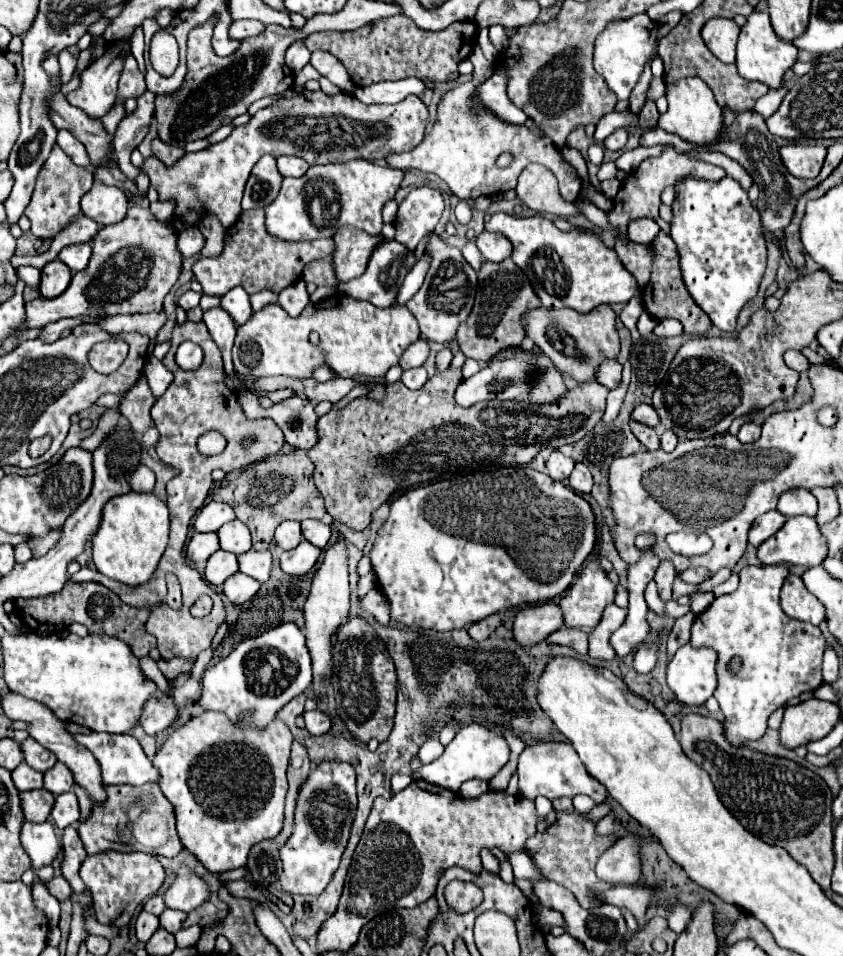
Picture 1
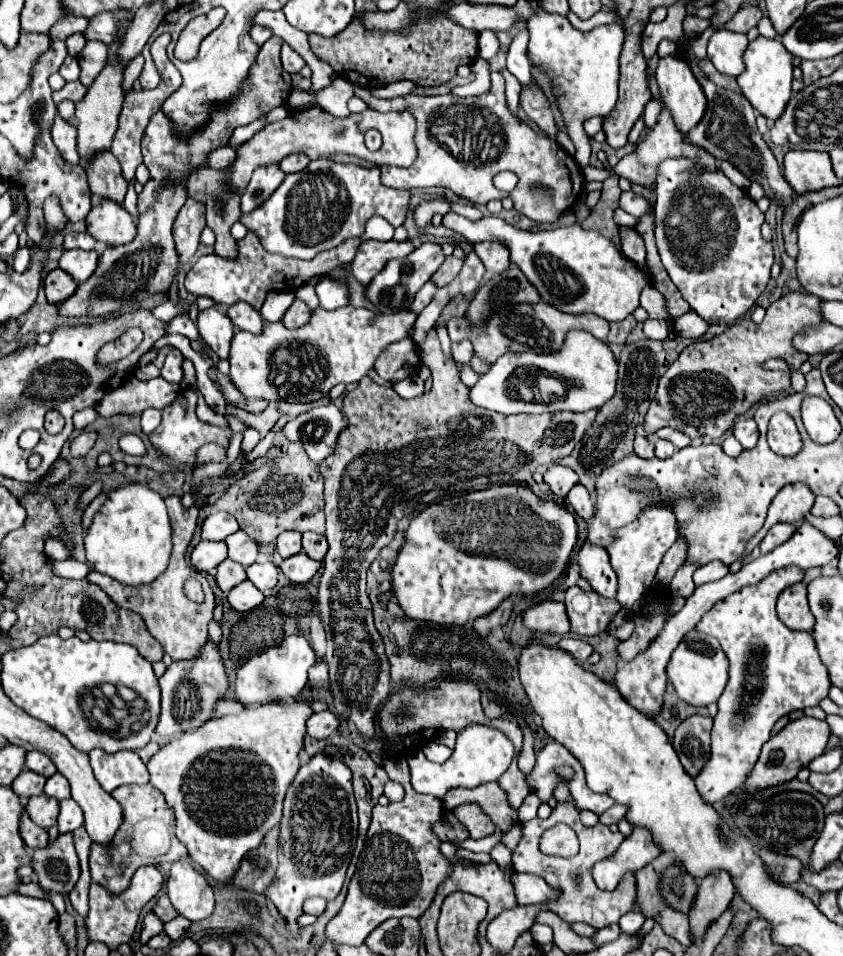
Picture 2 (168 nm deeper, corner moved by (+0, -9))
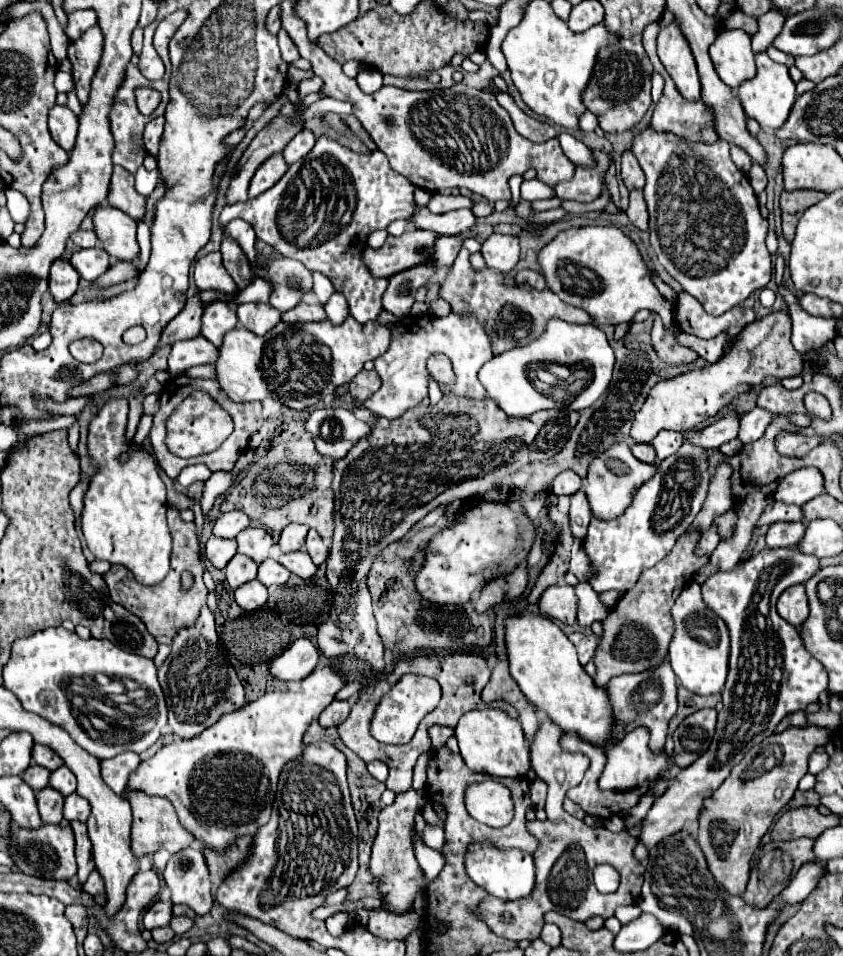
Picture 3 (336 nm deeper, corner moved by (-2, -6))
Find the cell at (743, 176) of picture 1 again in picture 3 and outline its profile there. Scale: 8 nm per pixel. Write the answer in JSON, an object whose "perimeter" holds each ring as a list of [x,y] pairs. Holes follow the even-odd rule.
{"perimeter":[[[730,146],[730,154],[732,154],[732,162],[738,166],[738,170],[742,170],[744,174],[748,174],[750,166],[752,166],[750,156],[742,148],[738,148],[738,146]]]}

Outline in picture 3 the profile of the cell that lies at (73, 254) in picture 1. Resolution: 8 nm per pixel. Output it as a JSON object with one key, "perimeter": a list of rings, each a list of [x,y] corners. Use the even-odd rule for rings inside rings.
{"perimeter":[[[102,248],[78,250],[72,254],[70,262],[78,270],[78,274],[88,282],[94,282],[98,276],[102,276],[110,268],[110,256]]]}

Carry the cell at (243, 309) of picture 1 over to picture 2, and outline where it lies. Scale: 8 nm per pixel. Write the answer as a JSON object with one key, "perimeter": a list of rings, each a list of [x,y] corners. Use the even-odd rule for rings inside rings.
{"perimeter":[[[234,303],[232,307],[228,307],[228,317],[232,319],[232,323],[238,327],[238,329],[244,329],[244,331],[250,331],[254,335],[258,335],[262,331],[262,325],[264,325],[264,319],[258,317],[258,311],[248,305],[248,303]]]}

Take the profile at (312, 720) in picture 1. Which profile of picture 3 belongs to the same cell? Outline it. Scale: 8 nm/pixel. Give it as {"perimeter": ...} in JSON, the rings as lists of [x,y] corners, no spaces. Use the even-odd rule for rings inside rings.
{"perimeter":[[[334,700],[322,714],[320,714],[320,724],[322,726],[338,726],[340,722],[344,722],[350,714],[350,702],[348,700]]]}

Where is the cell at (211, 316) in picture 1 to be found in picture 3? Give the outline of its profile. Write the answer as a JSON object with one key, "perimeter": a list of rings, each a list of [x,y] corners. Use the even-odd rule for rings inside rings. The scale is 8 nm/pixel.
{"perimeter":[[[214,302],[204,310],[202,336],[208,338],[214,346],[220,346],[224,334],[236,328],[236,324],[238,324],[238,316],[234,308],[230,308],[226,302]]]}

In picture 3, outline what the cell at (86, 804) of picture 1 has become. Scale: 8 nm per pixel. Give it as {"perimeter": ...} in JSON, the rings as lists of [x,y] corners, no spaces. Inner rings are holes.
{"perimeter":[[[72,822],[70,824],[74,834],[76,834],[76,860],[78,860],[78,878],[80,882],[84,882],[90,872],[94,870],[94,858],[92,858],[92,844],[88,838],[88,830],[86,824],[82,822]]]}

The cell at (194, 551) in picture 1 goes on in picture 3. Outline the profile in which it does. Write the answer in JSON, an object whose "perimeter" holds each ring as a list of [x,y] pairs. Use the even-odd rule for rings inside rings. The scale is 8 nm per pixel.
{"perimeter":[[[210,536],[210,540],[206,542],[206,558],[216,566],[216,568],[224,568],[238,552],[238,544],[236,540],[224,540],[218,536]]]}

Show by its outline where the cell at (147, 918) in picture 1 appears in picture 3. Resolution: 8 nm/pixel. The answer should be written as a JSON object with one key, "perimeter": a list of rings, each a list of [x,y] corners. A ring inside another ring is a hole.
{"perimeter":[[[158,900],[146,910],[146,914],[144,914],[144,928],[146,930],[154,930],[158,926],[170,924],[170,920],[172,920],[172,902],[170,900],[168,902]]]}

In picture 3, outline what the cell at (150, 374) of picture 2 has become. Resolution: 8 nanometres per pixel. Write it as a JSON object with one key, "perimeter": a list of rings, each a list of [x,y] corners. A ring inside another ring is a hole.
{"perimeter":[[[129,364],[118,366],[115,368],[115,371],[117,372],[116,385],[130,384],[134,382],[138,376],[135,367]]]}

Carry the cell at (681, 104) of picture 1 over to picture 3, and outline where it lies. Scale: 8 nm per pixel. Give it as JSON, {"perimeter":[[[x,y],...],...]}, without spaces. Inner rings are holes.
{"perimeter":[[[672,20],[670,26],[660,28],[656,44],[658,44],[658,58],[672,76],[672,80],[676,82],[682,96],[686,100],[698,100],[700,82],[698,82],[696,62],[690,44],[686,42],[676,20]]]}

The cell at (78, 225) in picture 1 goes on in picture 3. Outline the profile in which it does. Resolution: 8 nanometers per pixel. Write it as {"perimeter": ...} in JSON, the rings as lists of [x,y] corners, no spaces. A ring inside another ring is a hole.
{"perimeter":[[[78,230],[72,234],[72,242],[80,248],[96,248],[98,246],[98,238],[96,232],[86,232],[86,230]]]}

